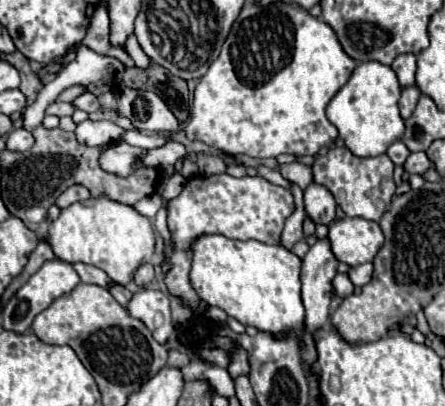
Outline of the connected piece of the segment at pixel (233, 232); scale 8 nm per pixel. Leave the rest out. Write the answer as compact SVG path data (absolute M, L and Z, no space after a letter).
M229 174L219 176L197 176L187 180L181 194L171 200L163 200L167 208L167 224L173 236L175 252L171 256L171 272L165 276L165 284L171 294L181 296L185 302L191 304L195 316L201 316L205 310L205 302L197 298L195 290L189 284L189 266L191 254L189 244L201 234L223 234L227 238L237 240L257 240L263 244L281 244L281 230L285 218L293 212L293 194L285 188L273 186L265 178L259 176L243 176L233 178Z

